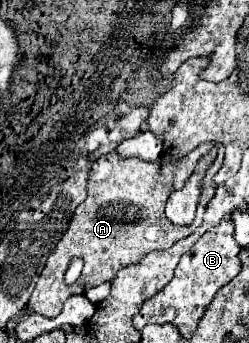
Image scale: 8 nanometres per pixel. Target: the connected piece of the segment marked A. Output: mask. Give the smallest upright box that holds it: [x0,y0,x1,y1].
[28,142,224,318]

